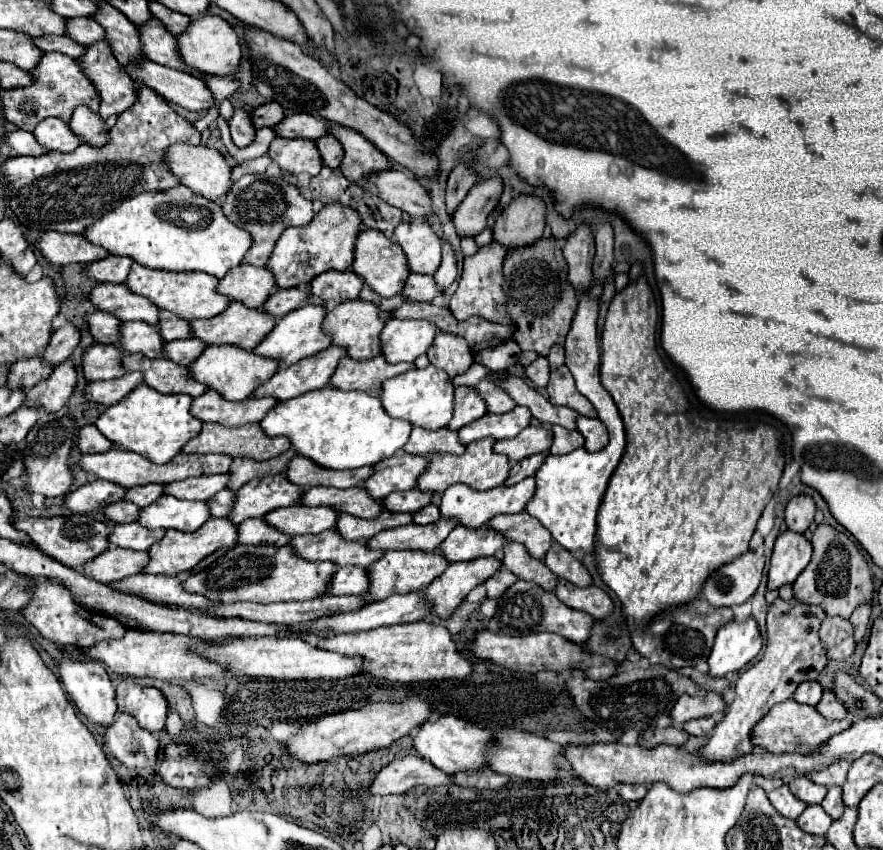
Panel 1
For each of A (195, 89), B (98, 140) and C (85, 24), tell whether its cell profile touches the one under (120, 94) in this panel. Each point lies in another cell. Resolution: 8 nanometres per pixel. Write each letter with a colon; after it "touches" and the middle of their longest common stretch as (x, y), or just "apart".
A: touches (129, 75)
B: touches (100, 116)
C: touches (94, 42)

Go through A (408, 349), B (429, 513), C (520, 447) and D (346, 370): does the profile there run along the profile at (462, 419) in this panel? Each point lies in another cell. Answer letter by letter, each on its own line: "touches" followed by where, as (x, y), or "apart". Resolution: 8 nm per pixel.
A: apart
B: apart
C: apart
D: apart

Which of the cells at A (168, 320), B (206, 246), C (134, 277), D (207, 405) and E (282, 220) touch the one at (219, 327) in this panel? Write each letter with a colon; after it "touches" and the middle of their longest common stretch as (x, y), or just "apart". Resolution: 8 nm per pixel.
A: touches (190, 328)
B: apart
C: touches (211, 317)
D: apart
E: apart

